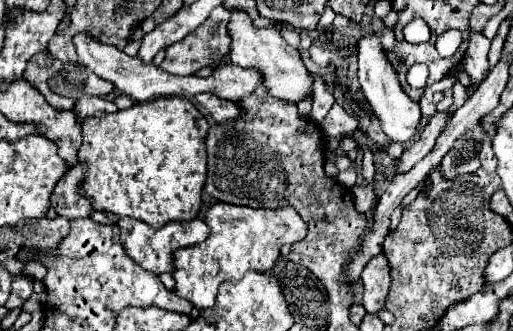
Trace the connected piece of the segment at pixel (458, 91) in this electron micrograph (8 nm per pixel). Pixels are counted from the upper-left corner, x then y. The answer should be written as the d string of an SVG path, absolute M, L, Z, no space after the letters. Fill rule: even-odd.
M456 82L453 87L453 104L448 109L448 112L450 114L454 114L454 112L464 104L464 102L467 100L466 97L466 87L464 87L461 83Z

